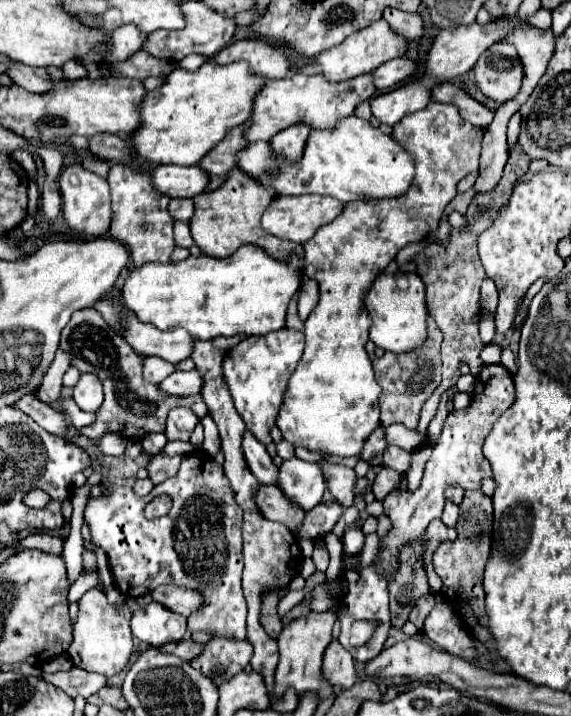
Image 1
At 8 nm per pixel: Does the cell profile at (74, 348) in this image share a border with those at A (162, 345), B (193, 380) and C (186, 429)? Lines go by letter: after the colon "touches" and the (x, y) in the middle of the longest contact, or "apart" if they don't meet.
A: touches (128, 344)
B: touches (174, 395)
C: touches (180, 406)

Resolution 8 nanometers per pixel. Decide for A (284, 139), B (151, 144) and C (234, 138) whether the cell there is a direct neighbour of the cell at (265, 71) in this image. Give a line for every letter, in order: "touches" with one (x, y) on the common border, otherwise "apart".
A: apart
B: touches (239, 61)
C: apart

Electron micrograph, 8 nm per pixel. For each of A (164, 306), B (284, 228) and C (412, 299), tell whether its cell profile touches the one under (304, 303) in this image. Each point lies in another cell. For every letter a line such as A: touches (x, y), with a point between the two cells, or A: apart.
A: touches (300, 285)
B: apart
C: apart

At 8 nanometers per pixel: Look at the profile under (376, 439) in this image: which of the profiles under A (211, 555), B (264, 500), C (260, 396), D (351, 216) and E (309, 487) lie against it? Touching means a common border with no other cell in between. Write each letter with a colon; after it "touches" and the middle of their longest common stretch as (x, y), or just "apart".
A: apart
B: apart
C: apart
D: touches (367, 438)
E: apart

